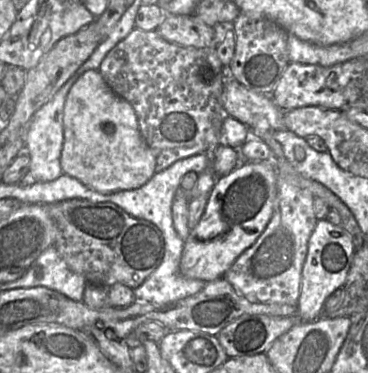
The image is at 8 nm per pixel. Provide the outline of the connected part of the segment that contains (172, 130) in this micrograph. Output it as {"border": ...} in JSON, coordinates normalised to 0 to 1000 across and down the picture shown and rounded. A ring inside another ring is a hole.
{"border":[[[364,75],[293,139],[266,190],[299,239],[361,287],[380,357],[421,418],[421,461],[457,450],[481,429],[560,410],[587,381],[590,354],[601,359],[611,308],[603,214],[617,182],[590,150],[587,129],[497,126],[451,110],[427,83]]]}

